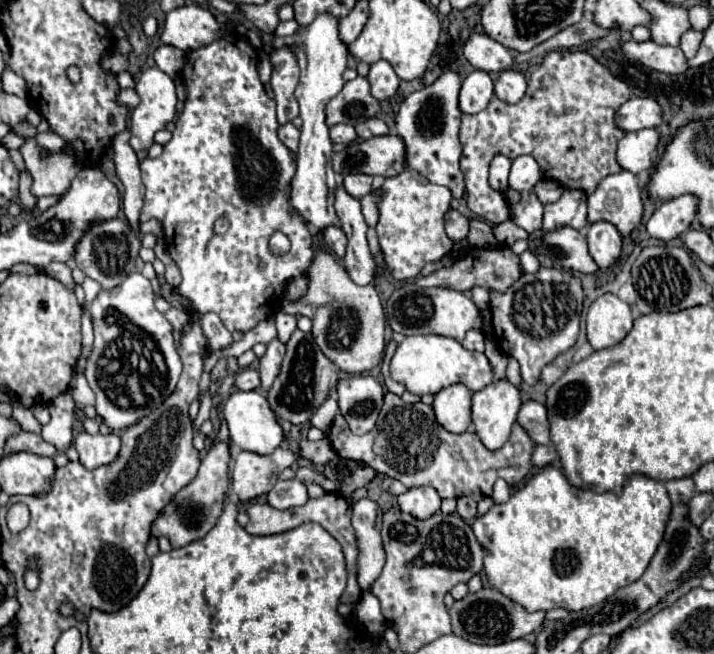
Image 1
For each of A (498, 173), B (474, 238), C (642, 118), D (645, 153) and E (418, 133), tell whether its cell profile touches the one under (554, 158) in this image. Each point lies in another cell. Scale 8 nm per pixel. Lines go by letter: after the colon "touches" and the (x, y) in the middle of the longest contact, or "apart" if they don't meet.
A: touches (489, 171)
B: touches (484, 220)
C: touches (615, 114)
D: touches (615, 153)
E: touches (460, 156)

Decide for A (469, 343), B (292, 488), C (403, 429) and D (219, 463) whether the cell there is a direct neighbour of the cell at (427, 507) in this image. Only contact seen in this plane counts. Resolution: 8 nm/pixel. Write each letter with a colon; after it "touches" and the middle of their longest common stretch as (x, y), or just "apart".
A: apart
B: apart
C: touches (430, 486)
D: apart

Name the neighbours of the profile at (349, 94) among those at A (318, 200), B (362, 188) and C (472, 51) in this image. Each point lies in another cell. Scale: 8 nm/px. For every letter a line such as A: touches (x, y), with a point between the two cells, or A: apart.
A: touches (327, 104)
B: apart
C: apart

